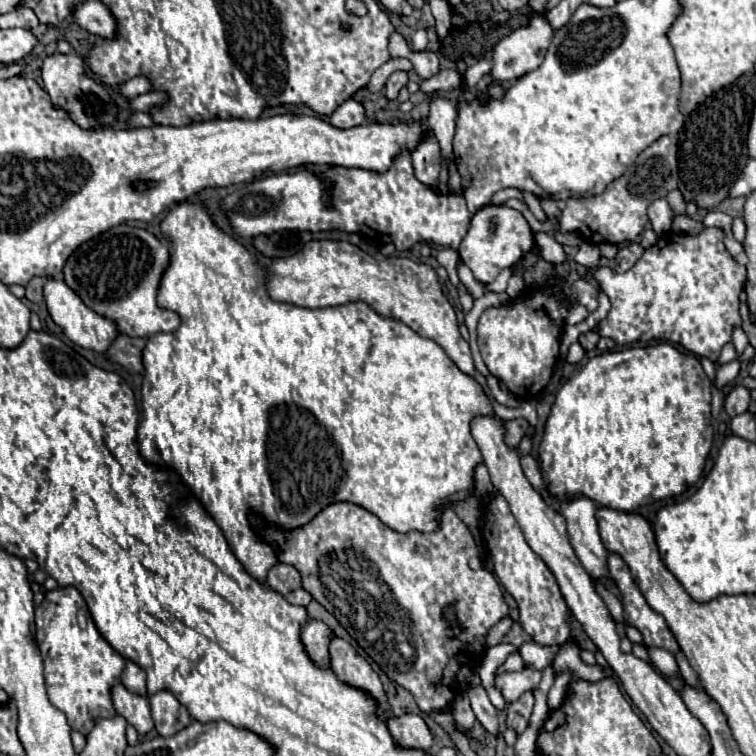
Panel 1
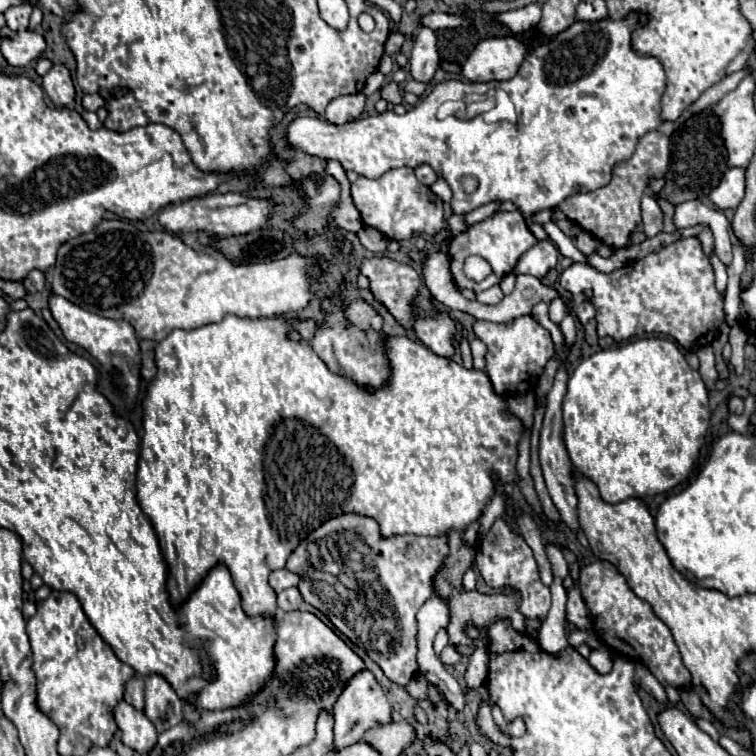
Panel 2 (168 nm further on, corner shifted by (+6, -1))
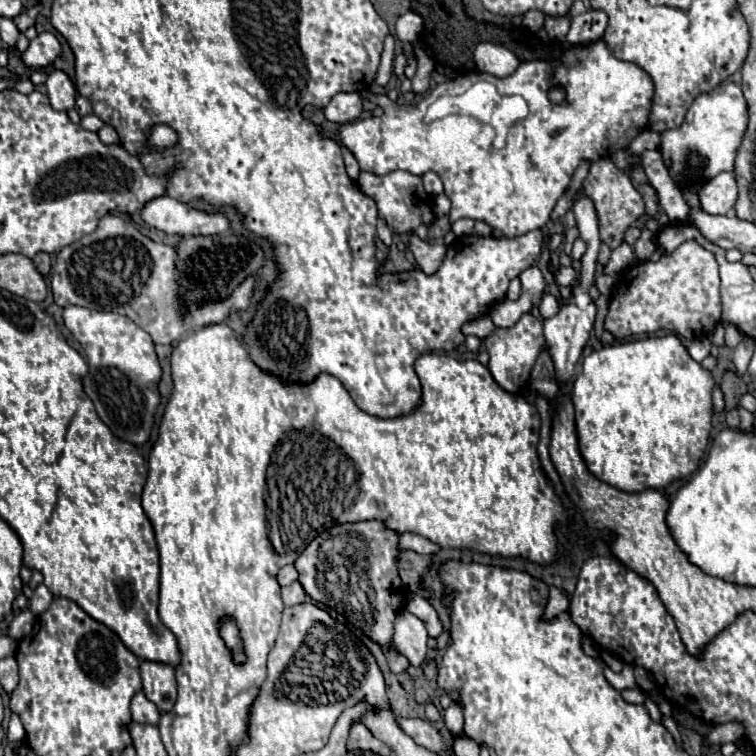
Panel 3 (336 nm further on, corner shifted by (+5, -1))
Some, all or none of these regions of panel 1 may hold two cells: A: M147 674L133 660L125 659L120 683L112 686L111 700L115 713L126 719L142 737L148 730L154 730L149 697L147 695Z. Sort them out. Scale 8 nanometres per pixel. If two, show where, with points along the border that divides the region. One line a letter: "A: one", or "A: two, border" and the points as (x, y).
A: two, border (120, 683), (129, 691), (147, 696)

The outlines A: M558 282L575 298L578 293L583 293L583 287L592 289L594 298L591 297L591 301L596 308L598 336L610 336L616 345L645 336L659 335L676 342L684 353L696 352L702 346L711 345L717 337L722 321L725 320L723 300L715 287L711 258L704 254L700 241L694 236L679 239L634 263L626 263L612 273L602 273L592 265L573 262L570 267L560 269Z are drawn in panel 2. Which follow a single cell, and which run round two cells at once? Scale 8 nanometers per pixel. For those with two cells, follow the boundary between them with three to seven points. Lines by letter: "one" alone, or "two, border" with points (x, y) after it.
A: one

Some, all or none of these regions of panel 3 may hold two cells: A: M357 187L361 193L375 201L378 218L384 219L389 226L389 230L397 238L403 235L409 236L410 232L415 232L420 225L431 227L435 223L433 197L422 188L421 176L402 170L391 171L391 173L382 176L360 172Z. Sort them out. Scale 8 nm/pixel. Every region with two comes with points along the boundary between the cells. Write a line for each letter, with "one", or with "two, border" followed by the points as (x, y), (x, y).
A: one

